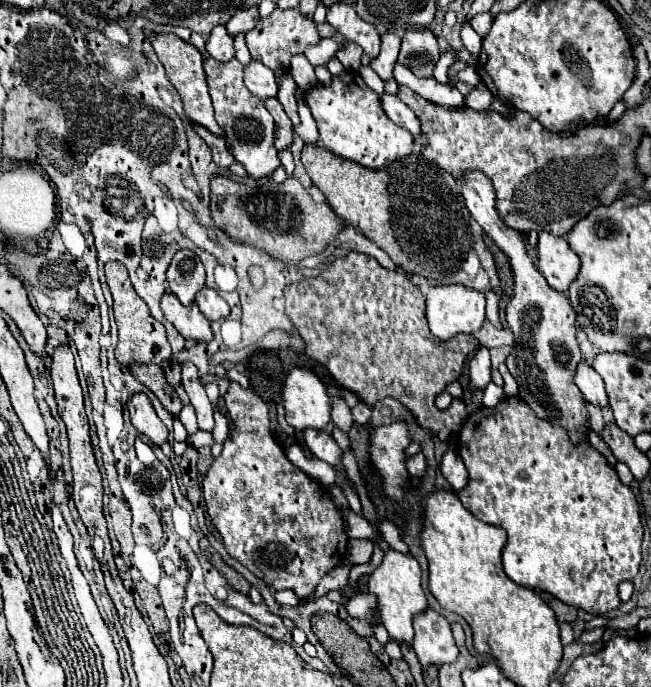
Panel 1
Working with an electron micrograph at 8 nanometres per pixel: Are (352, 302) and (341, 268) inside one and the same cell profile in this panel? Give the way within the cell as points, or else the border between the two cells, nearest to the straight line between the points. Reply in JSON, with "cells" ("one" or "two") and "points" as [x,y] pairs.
{"cells":"one","points":[[352,295]]}

